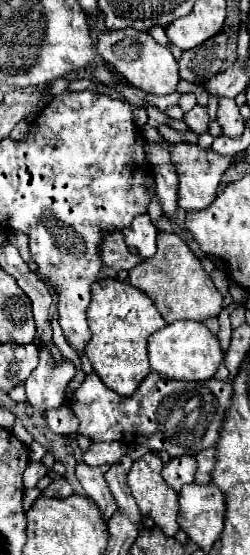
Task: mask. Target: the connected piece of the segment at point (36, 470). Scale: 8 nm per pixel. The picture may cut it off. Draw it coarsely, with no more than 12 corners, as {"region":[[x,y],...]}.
{"region":[[29,462],[23,484],[35,488],[37,482],[47,474],[41,462]]}

